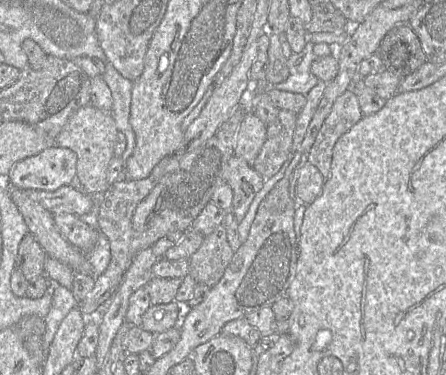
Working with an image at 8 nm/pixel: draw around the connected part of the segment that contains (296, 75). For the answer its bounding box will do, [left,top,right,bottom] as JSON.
[269,41,320,95]

